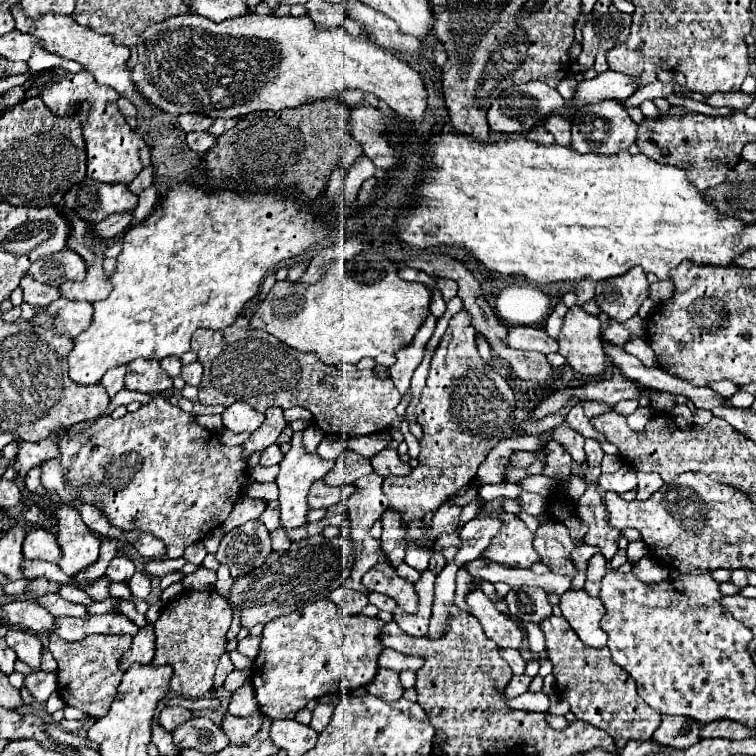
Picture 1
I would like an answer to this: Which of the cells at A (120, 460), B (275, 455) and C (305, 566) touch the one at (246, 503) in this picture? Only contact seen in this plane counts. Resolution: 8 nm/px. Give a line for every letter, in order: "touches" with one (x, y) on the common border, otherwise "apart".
A: touches (230, 511)
B: apart
C: apart

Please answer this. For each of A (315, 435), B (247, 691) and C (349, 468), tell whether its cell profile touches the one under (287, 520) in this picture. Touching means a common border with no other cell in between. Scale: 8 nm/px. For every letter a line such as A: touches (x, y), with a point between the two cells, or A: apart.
A: touches (303, 444)
B: apart
C: touches (329, 470)

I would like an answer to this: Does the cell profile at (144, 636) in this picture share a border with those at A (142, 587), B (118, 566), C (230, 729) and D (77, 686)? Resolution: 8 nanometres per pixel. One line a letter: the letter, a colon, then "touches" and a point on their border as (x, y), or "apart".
A: apart
B: apart
C: apart
D: touches (121, 654)

